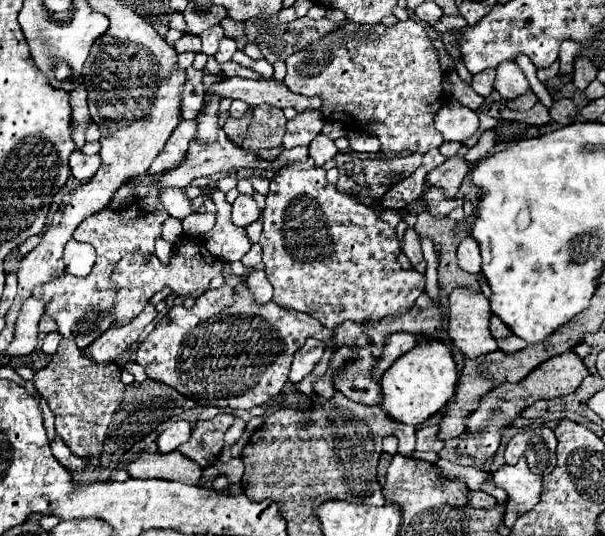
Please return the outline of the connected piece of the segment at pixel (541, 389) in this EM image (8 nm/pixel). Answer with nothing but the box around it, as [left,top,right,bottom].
[456,351,588,463]

